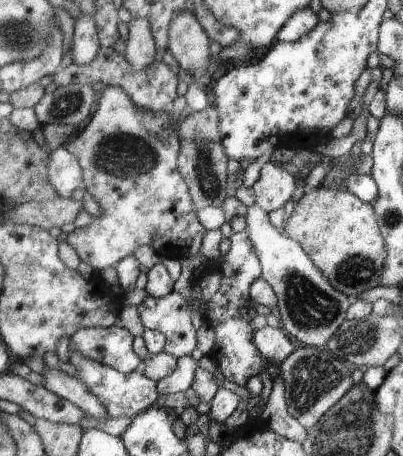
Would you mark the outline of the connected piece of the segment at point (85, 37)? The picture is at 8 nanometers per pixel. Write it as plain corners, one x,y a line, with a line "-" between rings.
84,16
74,24
71,58
76,65
91,64
100,49
97,27
91,16

